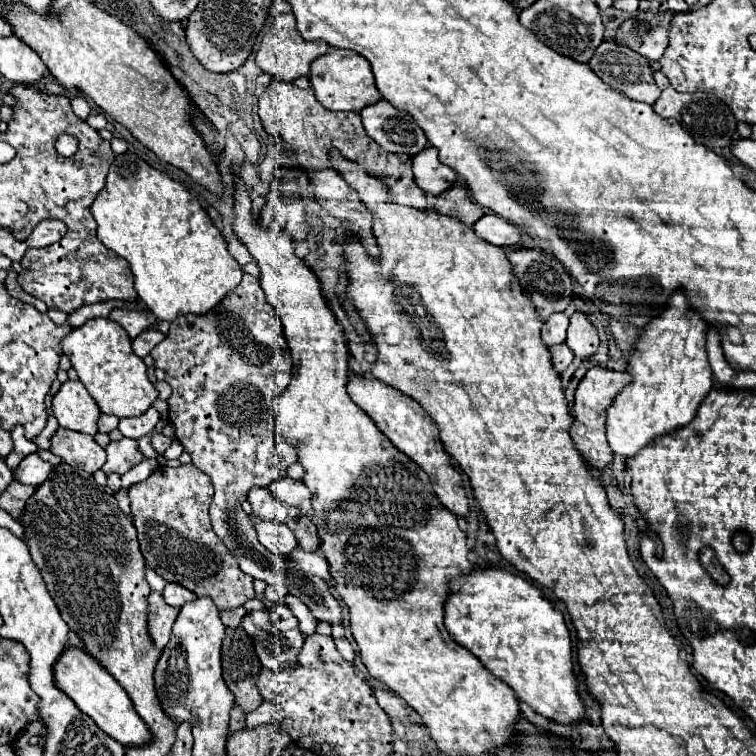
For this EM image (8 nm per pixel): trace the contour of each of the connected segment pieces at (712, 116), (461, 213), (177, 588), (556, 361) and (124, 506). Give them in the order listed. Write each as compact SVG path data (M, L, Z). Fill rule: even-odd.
M654 72L654 78L656 78L658 88L662 90L662 96L654 104L654 112L660 114L662 118L670 118L670 116L676 118L692 134L692 138L696 142L702 142L704 146L712 148L714 152L724 154L724 144L732 144L732 136L736 136L736 124L738 124L734 114L730 112L730 108L720 98L716 98L714 94L676 92L662 72Z
M456 184L438 196L428 196L428 202L430 202L430 208L434 208L438 214L458 218L466 226L474 226L474 222L484 214L484 210L468 198L466 190Z
M166 584L162 596L164 596L164 600L166 600L170 606L176 606L176 608L180 608L182 604L186 604L186 602L190 602L190 600L196 598L190 590L186 590L186 588L180 586L180 584Z
M566 344L550 346L550 354L552 354L552 366L558 374L562 374L570 366L570 362L574 360L574 352Z
M121 488L120 491L118 491L116 494L114 494L114 497L118 501L118 506L119 506L120 510L122 510L122 512L124 512L124 514L126 514L127 518L130 518L130 520L133 521L133 516L131 513L130 503L129 503L129 499L128 499L128 489Z

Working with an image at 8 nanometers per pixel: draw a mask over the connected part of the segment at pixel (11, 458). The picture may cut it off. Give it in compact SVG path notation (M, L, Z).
M14 426L12 442L14 442L14 448L12 448L12 452L6 456L6 464L10 466L10 470L14 470L28 454L36 452L36 444L26 438L22 426Z

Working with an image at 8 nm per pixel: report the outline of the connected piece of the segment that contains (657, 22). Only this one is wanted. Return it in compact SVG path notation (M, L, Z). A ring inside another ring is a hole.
M638 12L636 16L622 22L614 40L618 44L626 44L644 58L658 62L668 46L670 22L672 22L672 12L664 14Z

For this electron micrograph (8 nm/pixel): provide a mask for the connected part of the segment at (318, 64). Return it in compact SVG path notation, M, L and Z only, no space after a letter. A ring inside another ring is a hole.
M330 48L322 58L316 58L310 66L308 76L316 100L328 110L354 110L360 112L362 106L370 106L382 98L378 88L374 86L374 72L370 70L370 62L366 58L352 54L352 50Z

